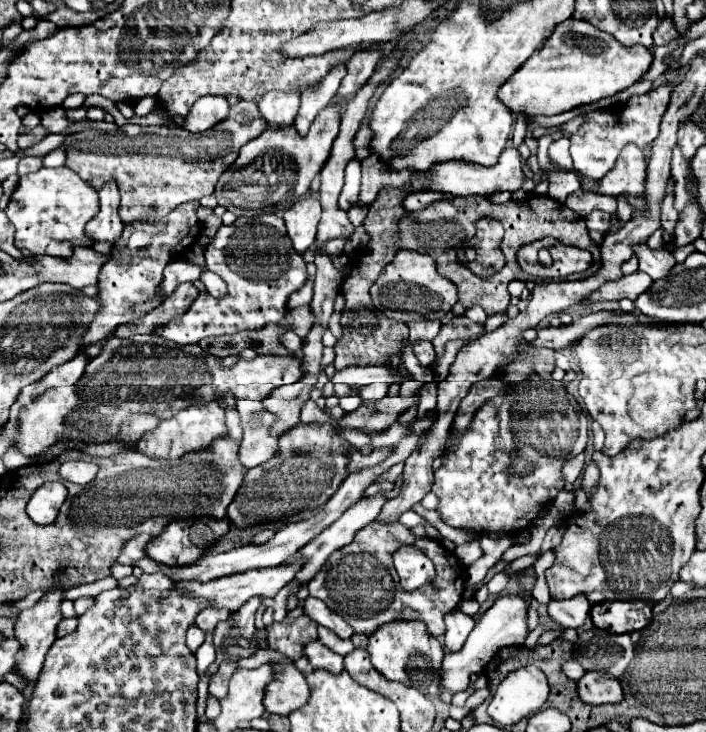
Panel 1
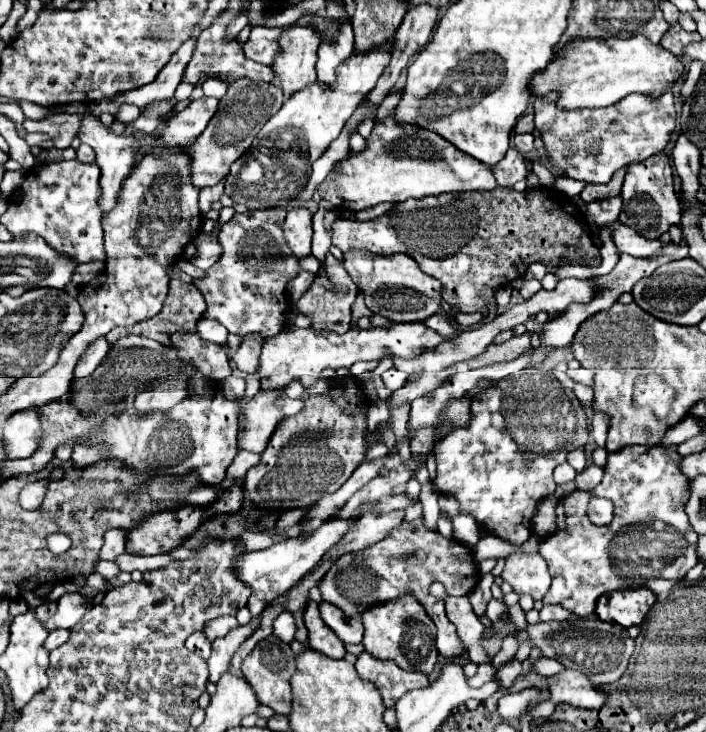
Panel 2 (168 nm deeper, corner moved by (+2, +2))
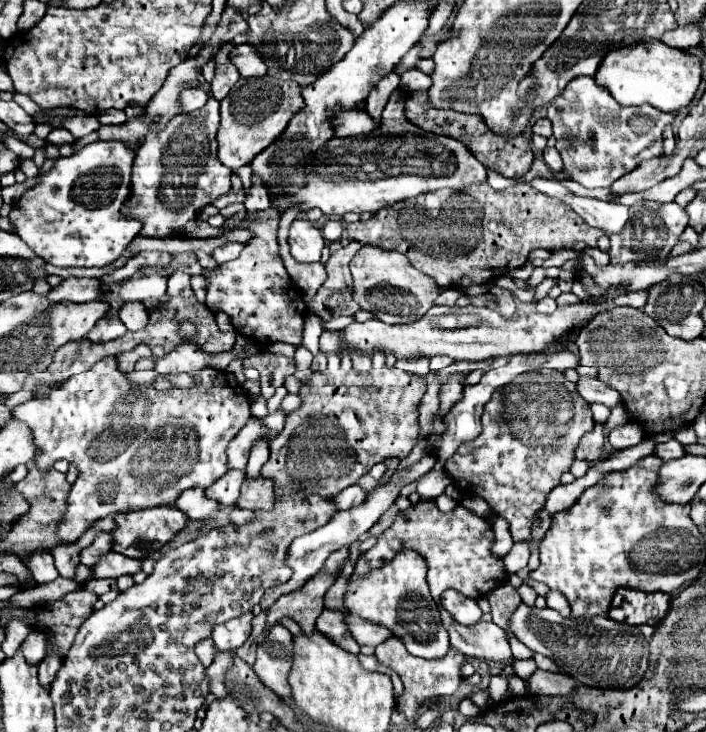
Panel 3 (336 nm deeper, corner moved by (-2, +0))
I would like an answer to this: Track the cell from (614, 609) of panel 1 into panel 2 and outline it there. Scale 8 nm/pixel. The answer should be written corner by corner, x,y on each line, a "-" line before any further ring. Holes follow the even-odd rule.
648,587
630,589
630,591
628,589
612,591
598,599
596,613
600,619
608,623
620,623
622,627
632,627
644,621
654,601
656,595

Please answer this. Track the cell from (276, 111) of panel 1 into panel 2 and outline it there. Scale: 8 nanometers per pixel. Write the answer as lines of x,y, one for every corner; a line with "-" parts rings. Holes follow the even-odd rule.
292,25
280,35
280,55
272,63
272,83
282,87
284,97
316,81
316,51
320,41
322,37
308,25

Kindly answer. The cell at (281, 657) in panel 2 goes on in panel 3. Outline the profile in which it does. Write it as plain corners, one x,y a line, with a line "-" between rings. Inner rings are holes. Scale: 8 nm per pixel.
276,623
270,629
268,637
256,649
254,671
268,689
272,689
282,701
288,701
290,669
292,669
292,635
284,625

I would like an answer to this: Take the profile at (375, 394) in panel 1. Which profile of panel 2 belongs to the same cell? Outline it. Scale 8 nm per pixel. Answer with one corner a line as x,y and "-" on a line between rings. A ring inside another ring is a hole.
392,367
392,369
388,369
388,371
382,373
382,379
384,379
384,385
388,389
396,391
396,389
400,389
400,387
406,385
406,381
410,379
410,373
404,373
404,371
398,371
396,367

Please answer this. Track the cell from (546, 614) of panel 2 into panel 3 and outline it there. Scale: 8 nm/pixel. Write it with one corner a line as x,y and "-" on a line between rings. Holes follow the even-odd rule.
550,591
548,597
546,597
546,603
548,603
550,609
556,609
562,617
570,615
570,607
568,607
568,601
564,599
564,595
558,595
556,591

